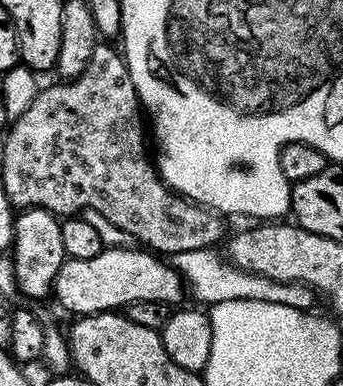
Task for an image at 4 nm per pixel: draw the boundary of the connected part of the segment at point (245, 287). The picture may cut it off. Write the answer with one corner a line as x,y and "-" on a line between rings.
214,248
205,250
193,250
192,252
180,252
173,255
172,262
179,274
182,275
185,285
199,298
206,302
207,307
220,304
224,300
264,300
272,304
284,304
297,310
309,311
316,299
316,292
303,282
277,282
271,278
265,278
259,274
251,274
248,270
242,270
229,260
224,260

